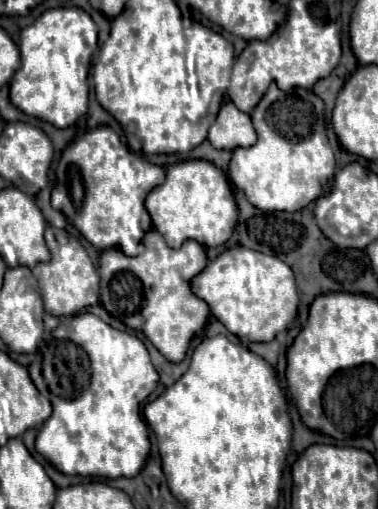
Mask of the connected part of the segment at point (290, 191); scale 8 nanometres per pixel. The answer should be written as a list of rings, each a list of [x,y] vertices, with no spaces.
[[[271,83],[259,105],[253,109],[251,119],[257,131],[257,143],[233,149],[233,159],[229,163],[229,177],[233,185],[245,193],[249,203],[261,211],[299,211],[303,205],[323,195],[323,191],[327,191],[327,179],[335,173],[335,155],[325,133],[323,101],[309,89],[295,87],[291,91],[281,91]]]

